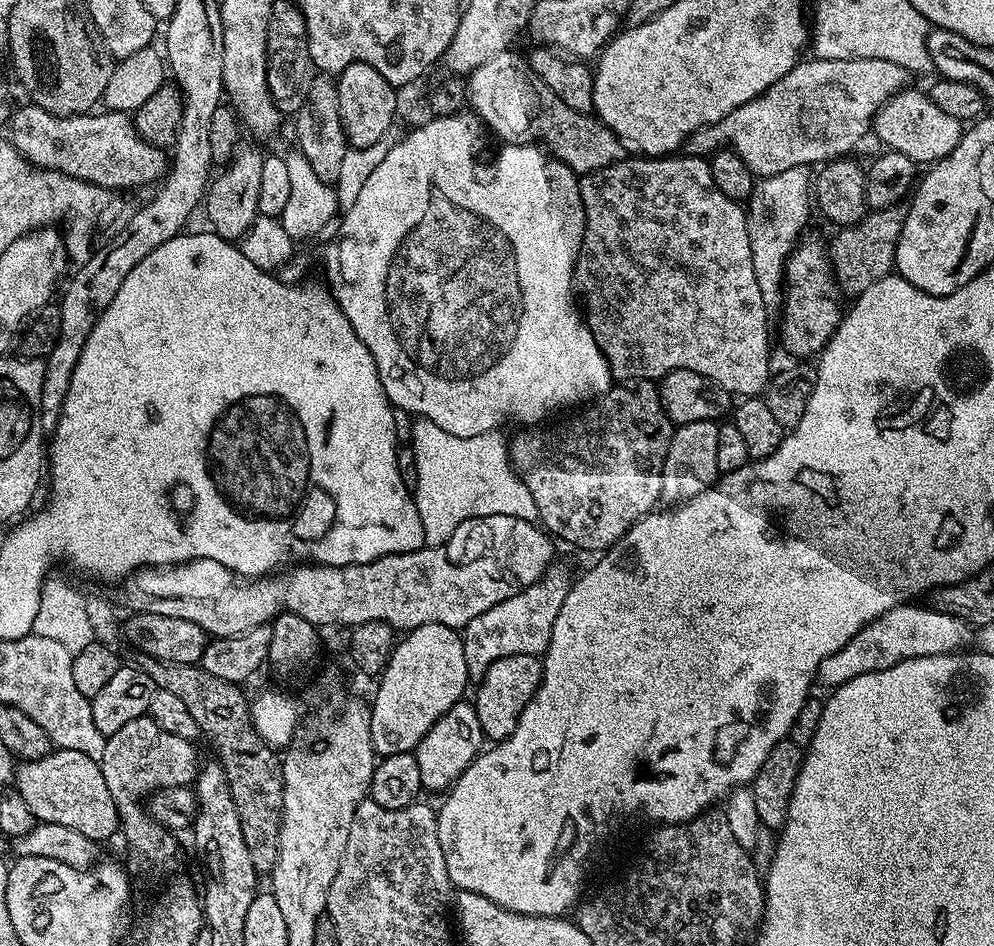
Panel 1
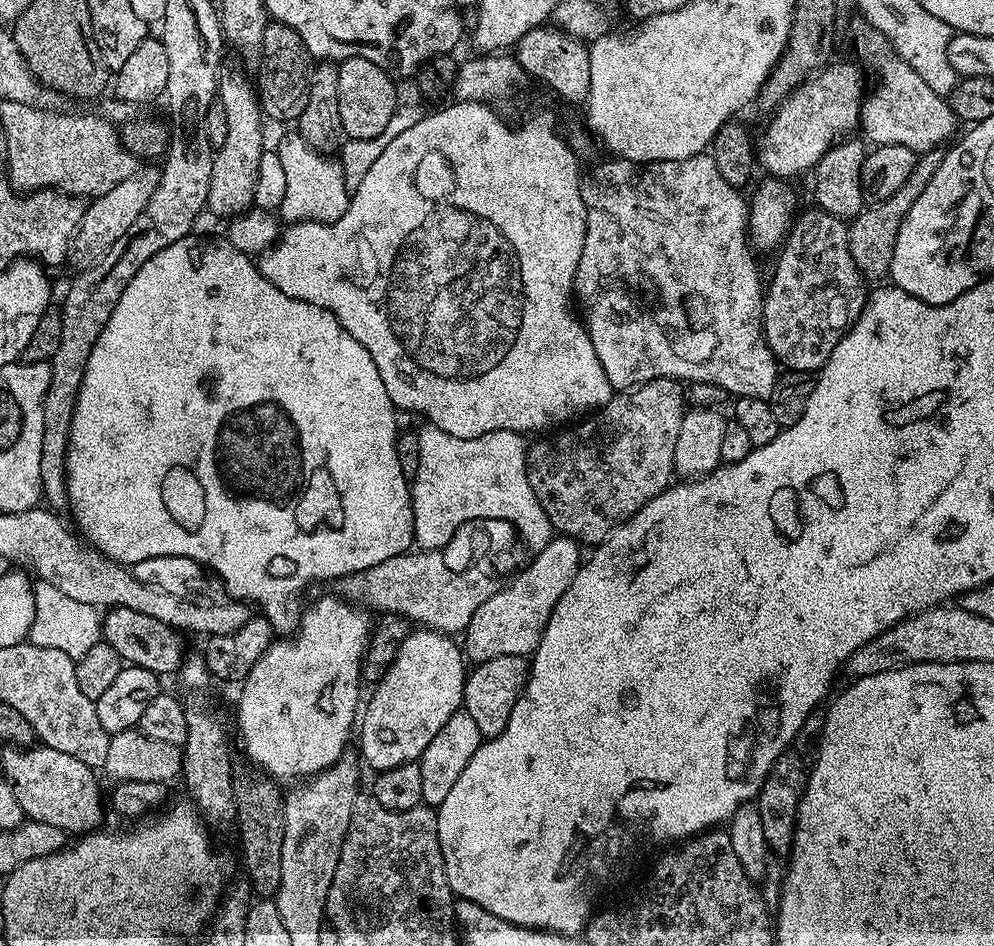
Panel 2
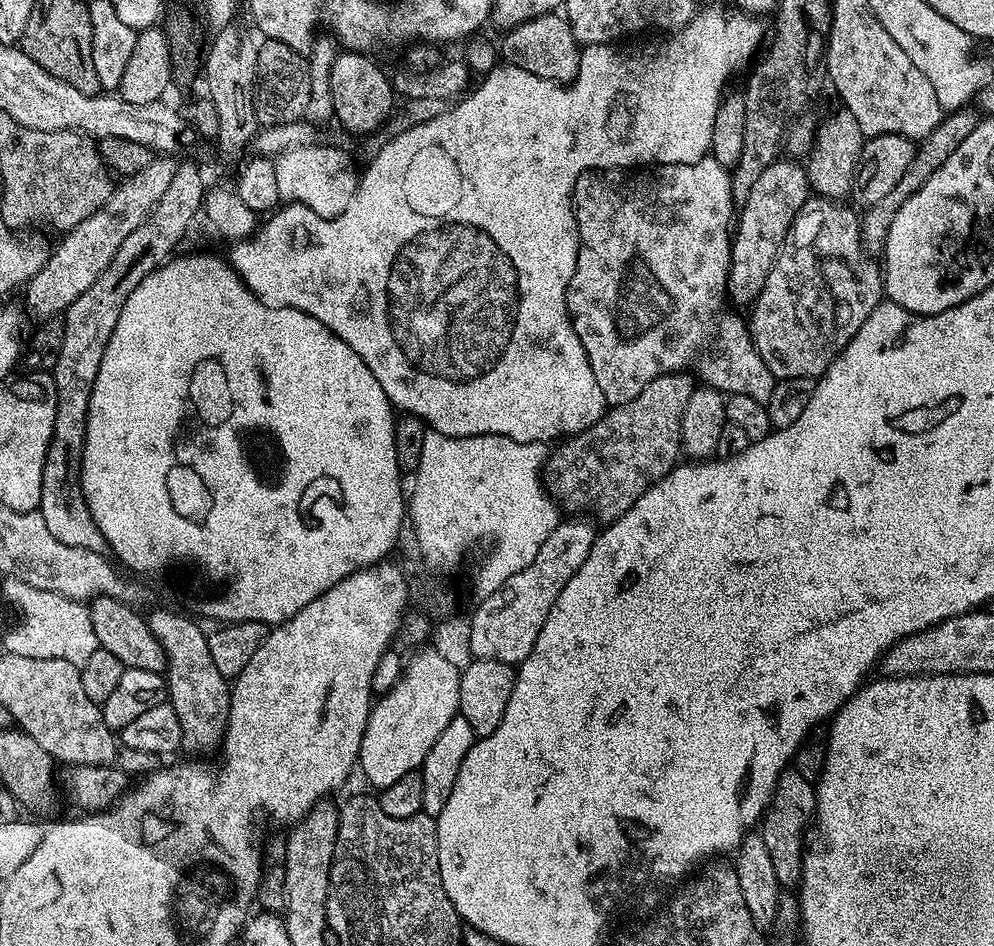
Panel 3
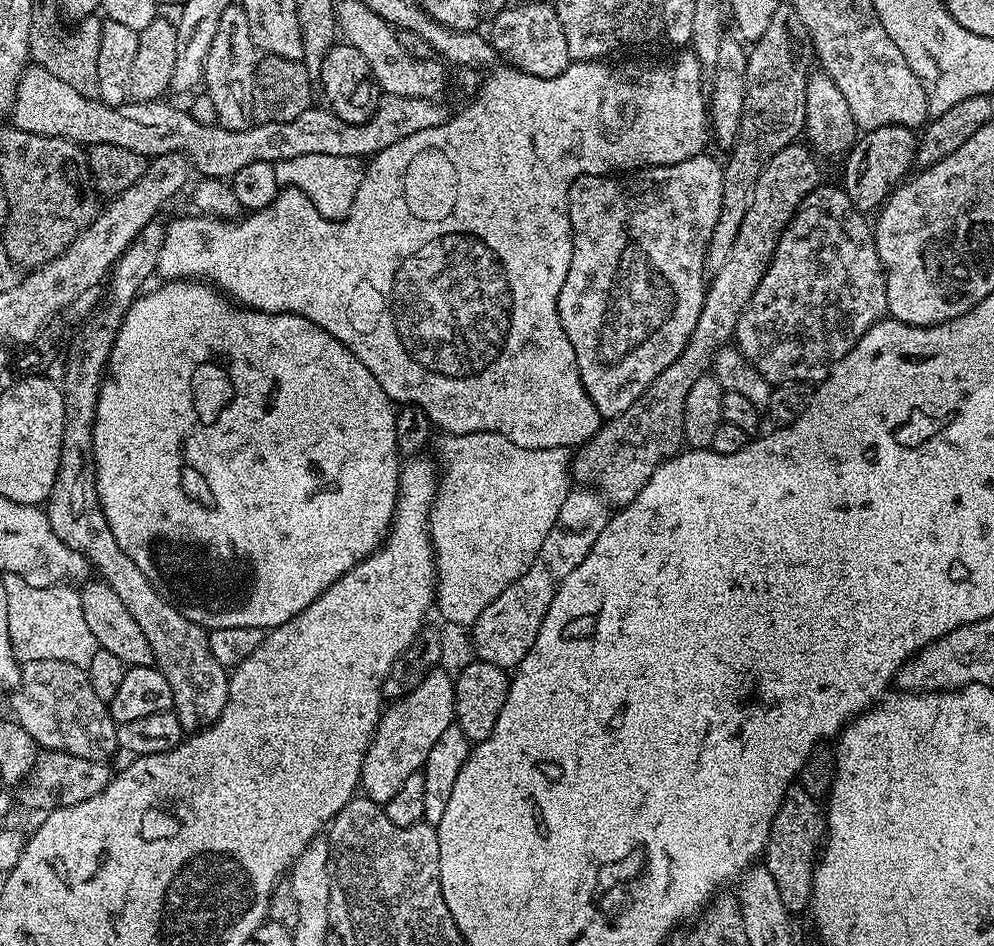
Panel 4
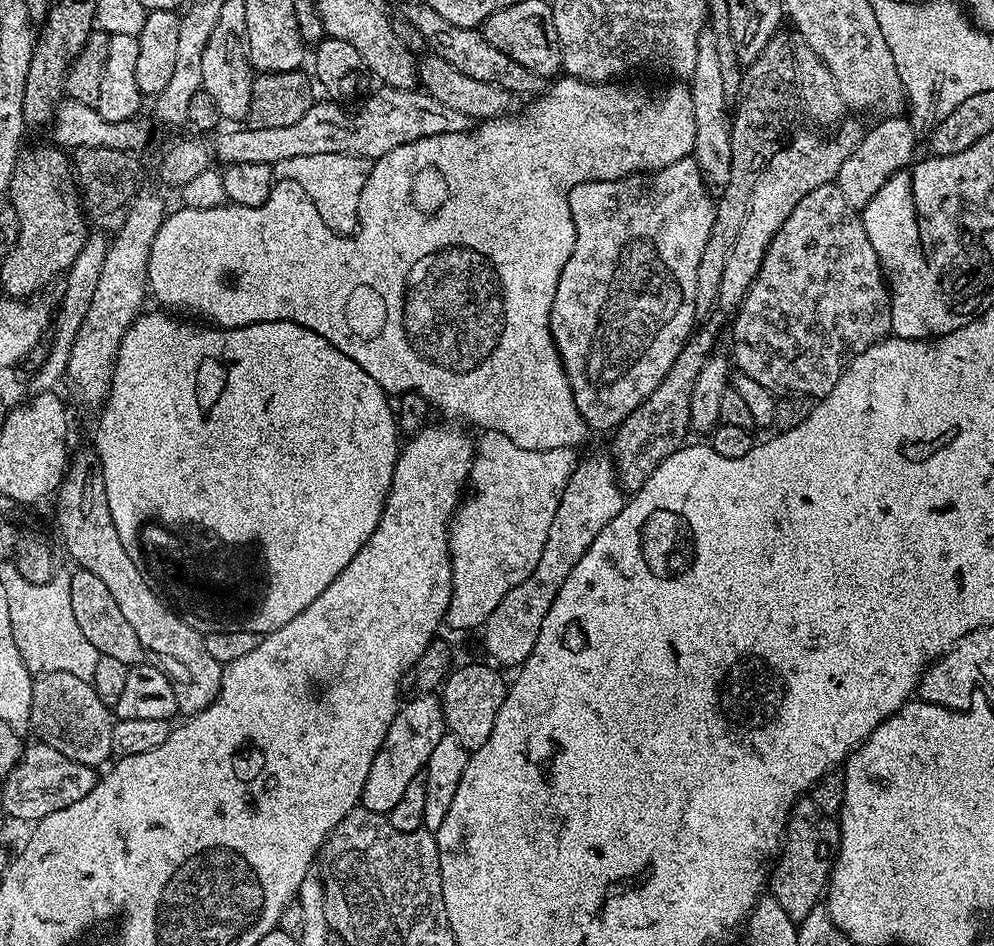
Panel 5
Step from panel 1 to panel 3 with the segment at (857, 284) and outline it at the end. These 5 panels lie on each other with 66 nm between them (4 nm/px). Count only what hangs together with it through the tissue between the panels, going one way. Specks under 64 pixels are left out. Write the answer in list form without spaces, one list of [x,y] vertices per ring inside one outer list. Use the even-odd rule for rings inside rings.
[[[968,106],[945,115],[944,119],[938,122],[938,126],[934,126],[934,130],[930,130],[930,134],[926,134],[926,138],[916,144],[914,158],[910,166],[906,166],[906,174],[902,174],[898,186],[889,190],[879,202],[874,202],[874,206],[863,209],[860,216],[860,237],[864,251],[869,256],[876,258],[883,253],[886,238],[890,234],[890,222],[894,222],[894,214],[902,210],[902,202],[906,202],[906,198],[916,193],[924,185],[926,178],[930,178],[930,174],[934,174],[934,170],[938,170],[938,166],[942,166],[942,162],[946,162],[946,158],[950,158],[950,154],[954,154],[954,150],[958,150],[958,146],[962,146],[966,138],[970,138],[970,134],[976,129],[977,121],[977,113]]]

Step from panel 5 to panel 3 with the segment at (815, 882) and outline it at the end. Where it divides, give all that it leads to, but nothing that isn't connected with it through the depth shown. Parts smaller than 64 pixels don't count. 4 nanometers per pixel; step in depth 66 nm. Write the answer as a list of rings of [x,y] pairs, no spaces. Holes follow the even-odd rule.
[[[786,770],[774,786],[770,807],[758,825],[762,842],[766,842],[766,851],[770,853],[770,863],[778,878],[781,889],[792,890],[800,883],[804,854],[806,851],[806,833],[816,814],[816,790],[813,781],[802,778],[794,770]]]

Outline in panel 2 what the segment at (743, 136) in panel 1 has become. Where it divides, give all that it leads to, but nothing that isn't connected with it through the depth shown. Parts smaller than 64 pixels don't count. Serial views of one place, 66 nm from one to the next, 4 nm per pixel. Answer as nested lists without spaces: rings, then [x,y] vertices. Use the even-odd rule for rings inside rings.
[[[832,64],[829,68],[821,67],[812,73],[807,80],[802,81],[771,113],[768,125],[760,136],[760,142],[754,148],[754,156],[765,168],[765,173],[776,178],[792,178],[795,172],[807,173],[816,165],[826,150],[832,148],[841,138],[857,131],[860,123],[860,104],[866,95],[864,76],[852,64]]]

